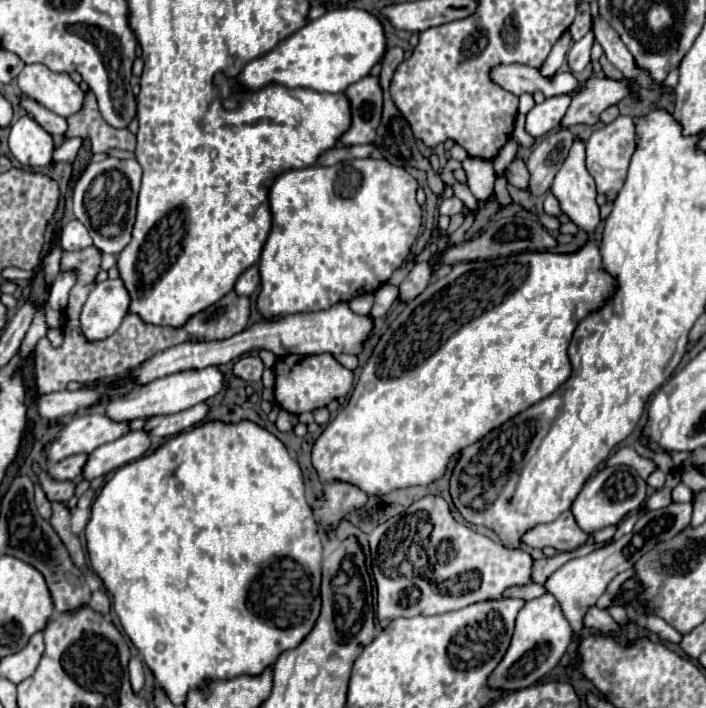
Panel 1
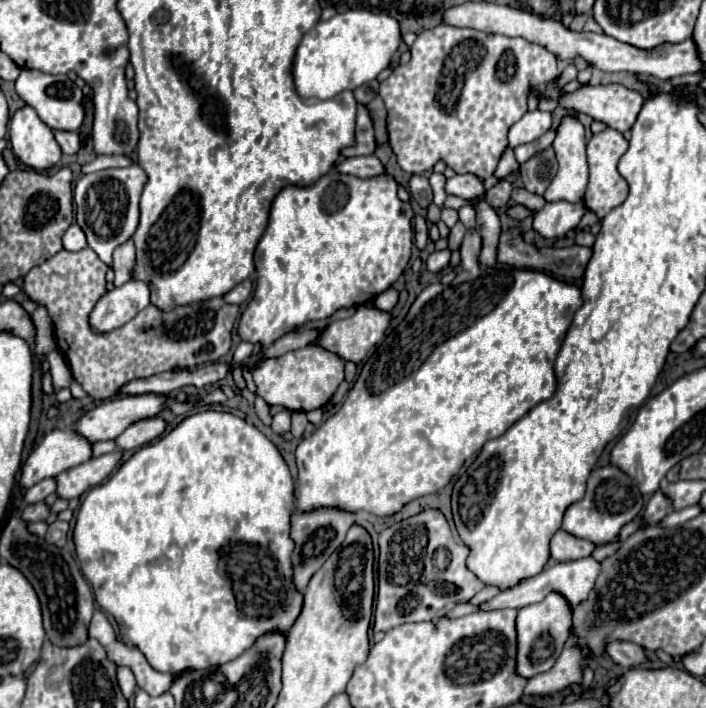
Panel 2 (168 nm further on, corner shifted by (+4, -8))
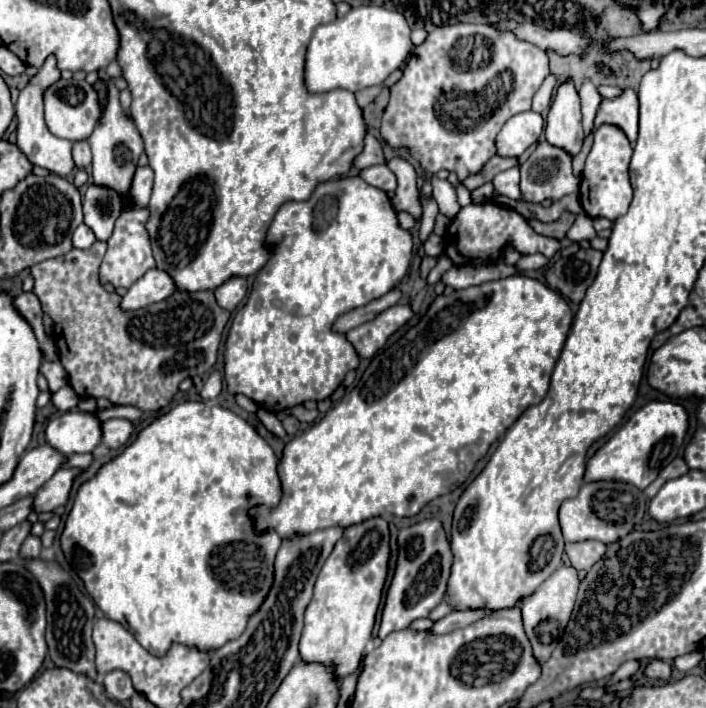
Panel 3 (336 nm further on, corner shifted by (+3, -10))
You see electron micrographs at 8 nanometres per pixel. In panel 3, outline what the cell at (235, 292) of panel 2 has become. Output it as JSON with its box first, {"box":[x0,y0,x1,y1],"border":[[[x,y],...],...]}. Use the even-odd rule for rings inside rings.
{"box":[214,277,248,311],"border":[[[234,277],[230,281],[226,281],[224,285],[220,285],[214,295],[216,295],[216,301],[220,307],[228,309],[228,311],[234,311],[242,299],[247,296],[248,283],[244,277]]]}

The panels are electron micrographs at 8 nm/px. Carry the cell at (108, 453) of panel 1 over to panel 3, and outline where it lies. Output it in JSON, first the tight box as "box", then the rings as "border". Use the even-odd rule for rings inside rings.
{"box":[34,467,82,511],"border":[[[62,467],[58,469],[50,481],[46,481],[38,491],[36,491],[36,501],[34,501],[34,511],[54,511],[60,505],[66,505],[70,499],[72,483],[74,479],[82,473],[82,469],[72,469],[72,467]]]}

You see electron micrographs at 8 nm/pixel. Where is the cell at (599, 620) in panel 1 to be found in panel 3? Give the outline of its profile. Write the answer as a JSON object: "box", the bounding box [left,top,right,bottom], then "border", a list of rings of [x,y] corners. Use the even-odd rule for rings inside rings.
{"box":[642,659,672,681],"border":[[[652,659],[652,661],[648,661],[648,663],[642,667],[642,671],[644,671],[644,675],[650,677],[650,679],[664,679],[664,681],[668,681],[668,679],[670,679],[670,673],[672,673],[672,667],[670,667],[670,663],[666,663],[666,661]]]}

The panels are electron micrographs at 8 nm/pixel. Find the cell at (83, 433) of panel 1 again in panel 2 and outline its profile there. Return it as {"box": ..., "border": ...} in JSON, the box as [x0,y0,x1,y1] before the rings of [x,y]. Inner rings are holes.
{"box":[19,429,91,489],"border":[[[55,429],[31,451],[27,461],[21,467],[19,485],[29,489],[47,477],[55,477],[57,473],[81,465],[91,459],[91,445],[81,441],[81,437],[73,437],[69,429]]]}

